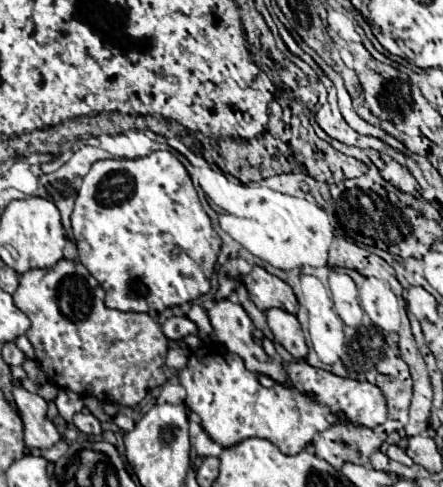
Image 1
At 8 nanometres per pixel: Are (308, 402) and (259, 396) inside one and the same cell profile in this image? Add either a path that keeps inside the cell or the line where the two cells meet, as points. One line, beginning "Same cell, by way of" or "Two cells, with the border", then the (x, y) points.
Same cell, by way of (286, 399)

